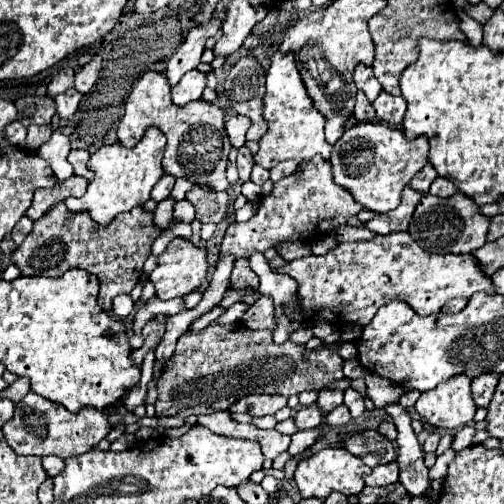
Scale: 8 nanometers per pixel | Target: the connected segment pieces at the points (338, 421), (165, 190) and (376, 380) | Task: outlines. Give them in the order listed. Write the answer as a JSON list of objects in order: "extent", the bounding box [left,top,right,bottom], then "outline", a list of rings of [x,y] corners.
[{"extent":[323,404,351,428],"outline":[[[343,404],[343,406],[335,408],[333,412],[329,412],[329,414],[325,416],[325,422],[323,422],[323,426],[327,426],[327,428],[337,428],[337,426],[343,426],[343,424],[347,424],[349,420],[351,420],[351,414],[349,414],[347,406]]]},{"extent":[151,174,175,202],"outline":[[[165,174],[165,176],[163,176],[163,178],[153,186],[153,190],[151,190],[151,198],[153,198],[155,202],[165,200],[165,198],[171,194],[173,184],[175,184],[175,178],[169,176],[169,174]]]},{"extent":[365,372,403,408],"outline":[[[373,372],[365,376],[365,384],[367,384],[367,394],[371,396],[377,408],[383,408],[387,402],[399,402],[399,396],[403,394],[403,388],[399,384],[393,384],[391,380]]]}]

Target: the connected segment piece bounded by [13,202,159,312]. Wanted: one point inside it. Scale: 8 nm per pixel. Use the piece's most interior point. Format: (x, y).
(115, 254)

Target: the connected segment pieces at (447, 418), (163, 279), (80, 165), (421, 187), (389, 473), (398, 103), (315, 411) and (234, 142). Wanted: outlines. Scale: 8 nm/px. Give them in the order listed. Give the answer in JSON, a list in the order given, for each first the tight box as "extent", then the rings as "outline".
[{"extent":[415,374,477,428],"outline":[[[459,374],[459,378],[441,382],[433,392],[423,392],[419,396],[415,410],[435,428],[463,428],[477,412],[475,402],[471,402],[471,380]]]},{"extent":[149,238,207,300],"outline":[[[183,238],[169,242],[167,250],[157,256],[157,266],[149,274],[159,300],[179,298],[199,288],[207,276],[207,254]]]},{"extent":[69,150,91,176],"outline":[[[71,150],[71,154],[69,154],[69,162],[71,162],[71,166],[73,166],[73,172],[77,174],[77,176],[89,176],[91,172],[87,170],[87,160],[89,160],[89,154],[87,154],[87,150]]]},{"extent":[409,164,437,194],"outline":[[[427,164],[419,174],[415,174],[415,178],[409,182],[409,186],[413,188],[413,190],[417,190],[419,194],[429,194],[429,186],[431,186],[431,182],[437,178],[437,174],[435,174],[435,168],[431,166],[431,164]]]},{"extent":[365,462,399,486],"outline":[[[391,462],[387,466],[377,466],[373,468],[373,472],[365,478],[367,486],[387,486],[387,484],[395,484],[399,480],[399,468],[397,462]]]},{"extent":[373,92,405,126],"outline":[[[381,92],[379,98],[373,102],[373,108],[377,112],[377,118],[381,122],[387,122],[391,126],[399,126],[405,116],[405,100],[401,96],[391,96],[387,92]]]},{"extent":[295,406,321,430],"outline":[[[307,406],[307,408],[301,408],[297,414],[295,414],[295,424],[299,430],[309,430],[309,428],[317,428],[321,424],[321,410],[319,406]]]},{"extent":[225,114,251,148],"outline":[[[237,114],[237,116],[229,118],[225,126],[227,126],[227,134],[229,134],[229,140],[231,140],[231,146],[235,146],[235,148],[245,146],[245,142],[247,142],[245,134],[247,134],[247,130],[251,126],[251,122],[247,120],[247,116],[239,116]]]}]

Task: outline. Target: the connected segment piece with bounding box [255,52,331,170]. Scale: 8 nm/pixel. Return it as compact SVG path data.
M273 54L271 66L267 70L267 92L263 96L263 118L269 126L267 134L259 140L259 152L255 154L255 164L271 170L283 160L295 160L299 164L309 162L313 156L321 156L323 160L331 158L331 144L327 144L323 126L323 116L311 106L311 98L307 98L307 90L299 72L295 68L295 58L291 54Z

